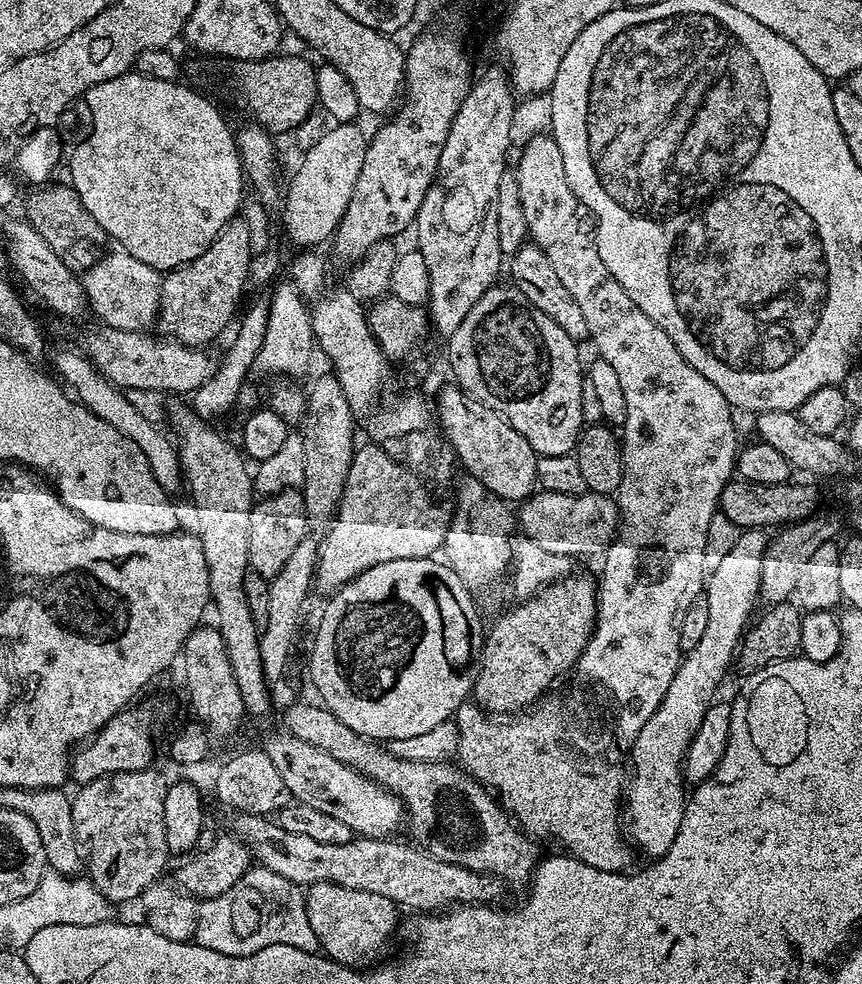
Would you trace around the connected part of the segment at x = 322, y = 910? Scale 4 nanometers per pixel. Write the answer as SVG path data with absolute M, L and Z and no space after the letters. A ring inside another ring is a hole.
M318 882L307 885L306 907L310 918L310 927L318 938L323 955L330 960L337 960L339 964L349 966L364 966L367 960L372 960L384 948L392 927L396 924L398 906L390 898L382 898L382 894L370 894L366 890L350 890L346 886Z

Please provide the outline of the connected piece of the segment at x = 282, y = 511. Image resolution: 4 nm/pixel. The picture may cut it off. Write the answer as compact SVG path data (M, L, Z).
M299 491L278 492L253 503L250 514L249 569L269 582L275 579L282 568L290 562L299 544L309 535L308 522L310 515L304 508L304 498Z

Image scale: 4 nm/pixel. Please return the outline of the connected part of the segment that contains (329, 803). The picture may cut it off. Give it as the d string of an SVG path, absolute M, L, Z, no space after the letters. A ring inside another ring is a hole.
M283 739L266 741L265 744L262 744L262 750L270 758L270 762L274 762L274 770L278 770L278 774L282 778L285 793L295 803L314 807L315 810L322 810L323 813L330 814L331 817L338 818L341 822L346 822L353 834L360 838L382 840L397 835L396 827L399 826L400 819L405 819L406 809L396 793L389 792L375 780L370 780L356 769L338 762L323 748L310 746L310 742L305 740Z

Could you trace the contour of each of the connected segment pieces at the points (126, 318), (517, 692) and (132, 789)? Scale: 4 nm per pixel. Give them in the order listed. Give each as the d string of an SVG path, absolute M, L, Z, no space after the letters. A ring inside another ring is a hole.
M115 250L99 257L87 272L83 273L82 285L87 303L101 316L109 328L120 332L144 332L151 320L157 319L160 310L161 273L138 262L128 252Z
M565 578L559 583L547 585L535 596L529 596L513 612L497 618L487 629L484 637L484 658L482 671L477 675L474 700L488 714L512 714L519 707L532 705L537 692L561 669L567 668L569 661L575 660L578 652L583 652L596 626L598 592L588 580Z
M143 768L142 770L134 770L133 772L119 772L118 774L110 774L109 776L100 776L94 782L83 785L79 789L80 793L72 796L72 813L74 814L74 834L76 835L76 843L82 849L83 855L86 857L86 876L92 881L92 885L99 890L103 896L112 901L113 905L120 906L123 900L135 901L145 892L151 884L157 883L161 879L160 876L164 872L164 867L168 864L170 853L166 846L166 826L162 822L162 802L166 802L166 790L169 781L163 780L152 768Z

